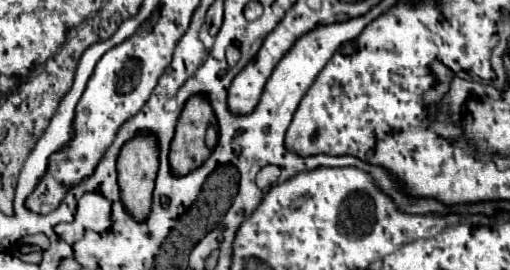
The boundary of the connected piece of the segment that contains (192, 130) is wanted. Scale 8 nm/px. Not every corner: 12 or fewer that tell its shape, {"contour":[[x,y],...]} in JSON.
{"contour":[[205,97],[183,107],[169,151],[173,175],[201,167],[215,115]]}

